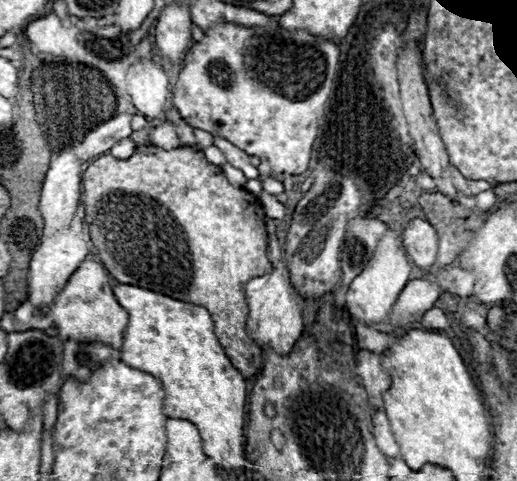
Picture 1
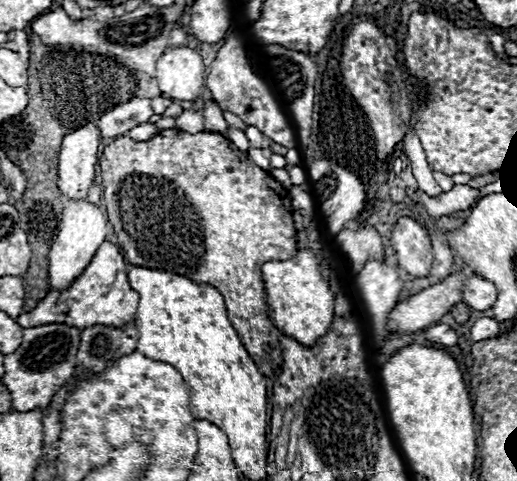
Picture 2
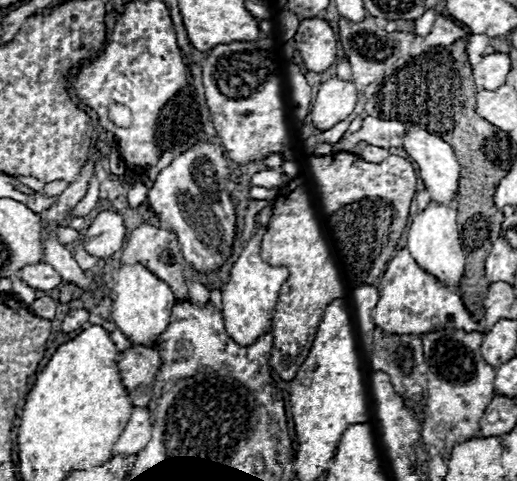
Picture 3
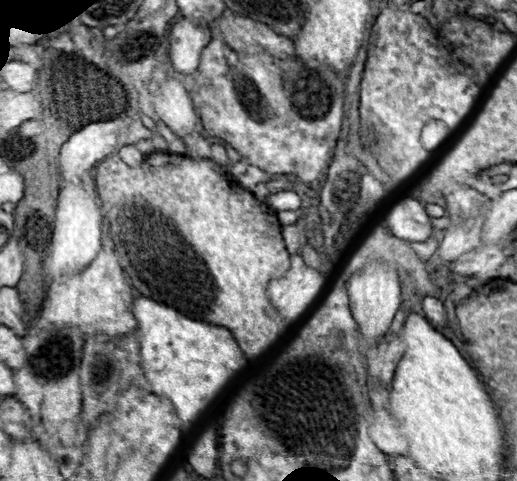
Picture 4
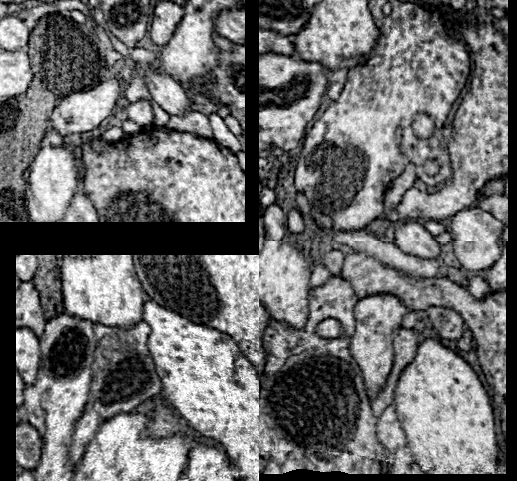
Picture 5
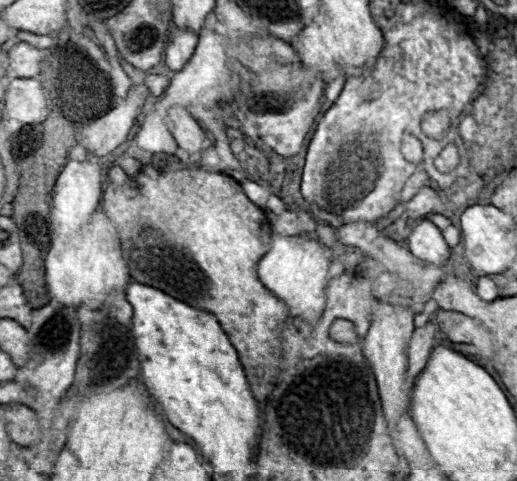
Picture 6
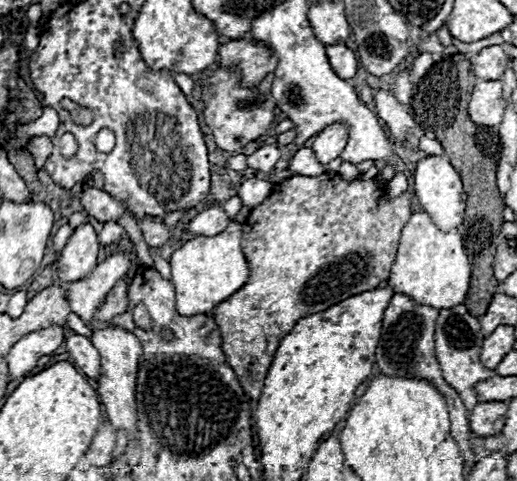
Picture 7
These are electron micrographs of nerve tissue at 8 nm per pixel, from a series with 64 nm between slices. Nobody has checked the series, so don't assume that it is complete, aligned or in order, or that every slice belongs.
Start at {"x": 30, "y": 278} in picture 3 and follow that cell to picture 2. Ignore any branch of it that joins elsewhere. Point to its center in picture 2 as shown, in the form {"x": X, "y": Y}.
{"x": 481, "y": 294}

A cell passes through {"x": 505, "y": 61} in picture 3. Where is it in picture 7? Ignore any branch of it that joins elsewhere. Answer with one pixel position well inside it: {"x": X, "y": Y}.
{"x": 488, "y": 65}

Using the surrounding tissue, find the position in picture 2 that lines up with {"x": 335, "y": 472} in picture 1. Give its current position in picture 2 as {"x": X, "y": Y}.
{"x": 349, "y": 469}

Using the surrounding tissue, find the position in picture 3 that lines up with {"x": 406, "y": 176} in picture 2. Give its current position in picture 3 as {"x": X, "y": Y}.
{"x": 107, "y": 176}

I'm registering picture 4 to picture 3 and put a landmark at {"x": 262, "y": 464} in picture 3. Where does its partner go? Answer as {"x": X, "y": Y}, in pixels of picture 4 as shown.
{"x": 252, "y": 455}

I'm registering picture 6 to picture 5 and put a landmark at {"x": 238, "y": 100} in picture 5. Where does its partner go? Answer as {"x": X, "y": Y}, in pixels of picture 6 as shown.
{"x": 244, "y": 124}

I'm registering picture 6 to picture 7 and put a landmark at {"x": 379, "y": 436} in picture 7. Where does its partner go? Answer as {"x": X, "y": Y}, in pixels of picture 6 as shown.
{"x": 133, "y": 443}

